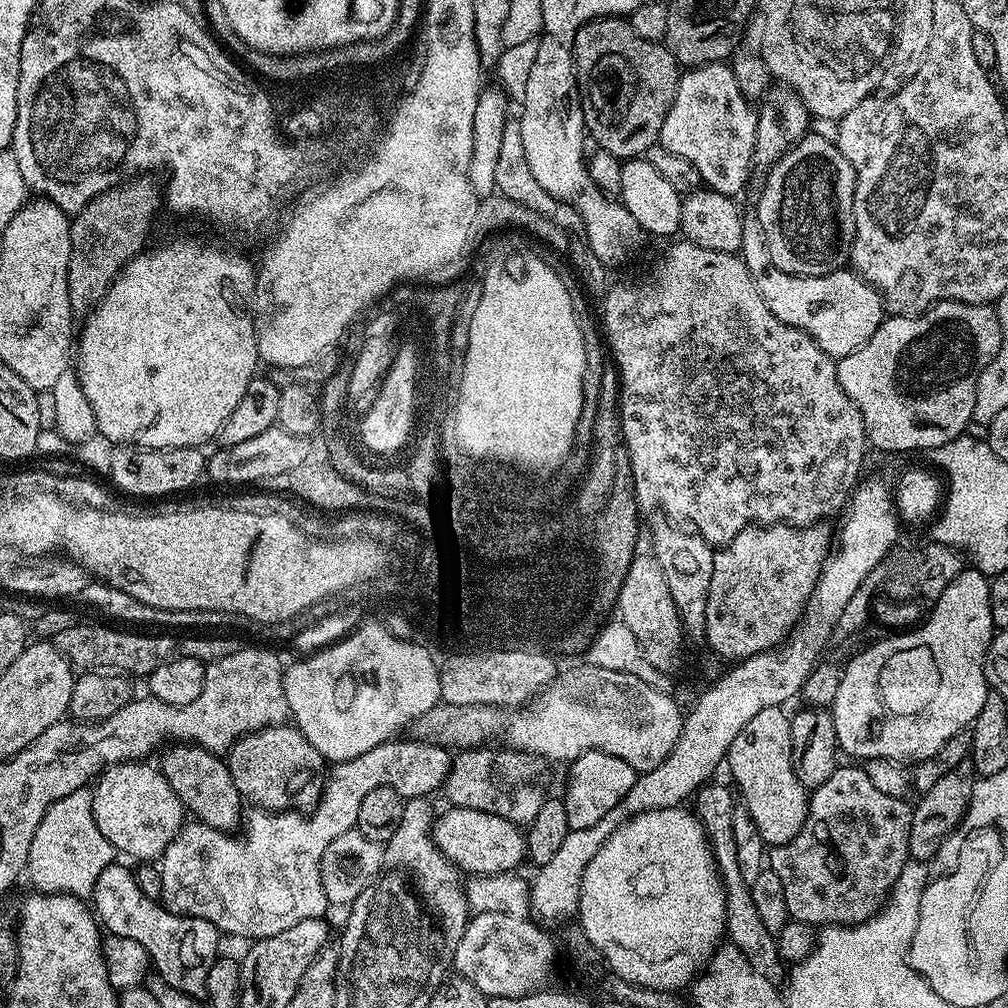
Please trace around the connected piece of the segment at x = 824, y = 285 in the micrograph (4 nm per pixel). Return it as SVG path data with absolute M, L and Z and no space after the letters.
M742 230L739 255L746 262L746 270L750 270L758 294L762 294L762 302L766 302L766 306L770 306L770 314L786 322L786 326L794 326L810 334L826 355L839 358L858 350L886 319L883 298L855 271L841 270L825 276L795 276L778 270L770 254L762 254L762 246L768 244L758 244L754 230Z

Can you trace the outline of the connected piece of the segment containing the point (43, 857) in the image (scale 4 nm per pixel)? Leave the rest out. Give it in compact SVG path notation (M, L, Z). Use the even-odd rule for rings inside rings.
M87 787L66 794L66 798L56 800L48 809L40 822L38 830L34 830L34 842L30 842L28 867L26 876L32 879L32 888L37 892L62 892L66 896L91 897L94 886L98 882L98 874L106 870L106 866L117 859L118 849L112 845L98 830L92 813L92 793Z

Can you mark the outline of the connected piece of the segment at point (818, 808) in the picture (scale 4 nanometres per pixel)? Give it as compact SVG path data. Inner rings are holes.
M838 766L834 770L834 774L830 774L830 778L826 778L826 782L822 782L822 786L811 789L808 797L808 813L802 830L798 830L798 834L790 842L775 845L767 853L767 867L774 874L778 874L778 879L782 882L782 891L786 894L788 915L798 922L806 922L813 926L831 926L834 924L860 924L863 920L870 919L871 916L876 915L884 907L893 886L898 882L898 878L902 874L904 865L909 863L908 847L910 846L910 822L912 821L913 805L911 803L907 804L904 798L900 796L882 794L882 790L878 790L878 786L874 786L874 782L870 782L870 778L864 773L863 767L852 767L856 768Z

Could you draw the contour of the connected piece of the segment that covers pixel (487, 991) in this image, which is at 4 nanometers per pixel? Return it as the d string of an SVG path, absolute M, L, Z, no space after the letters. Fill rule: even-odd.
M500 911L475 913L465 926L455 950L455 973L474 983L489 998L523 997L543 989L556 964L556 944L530 921L527 917Z

